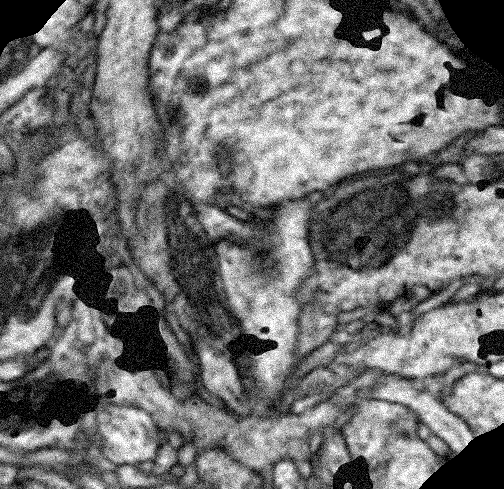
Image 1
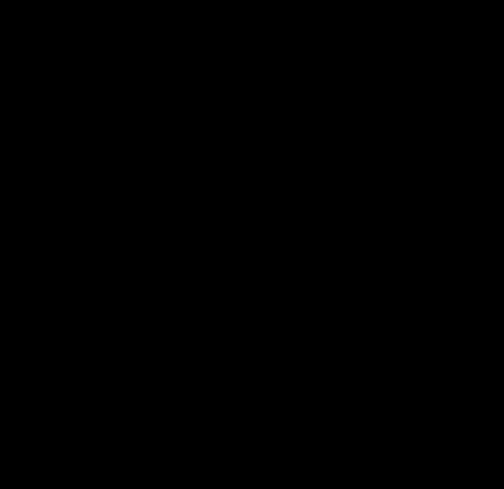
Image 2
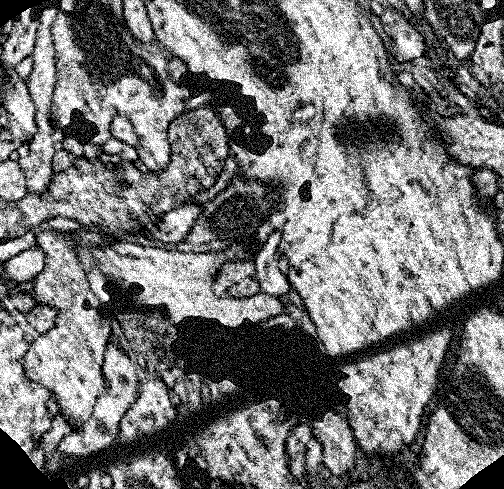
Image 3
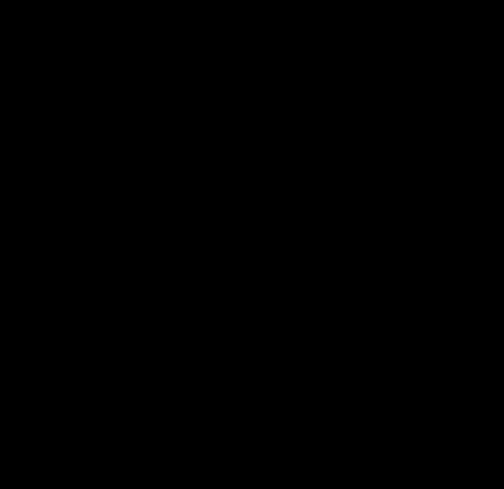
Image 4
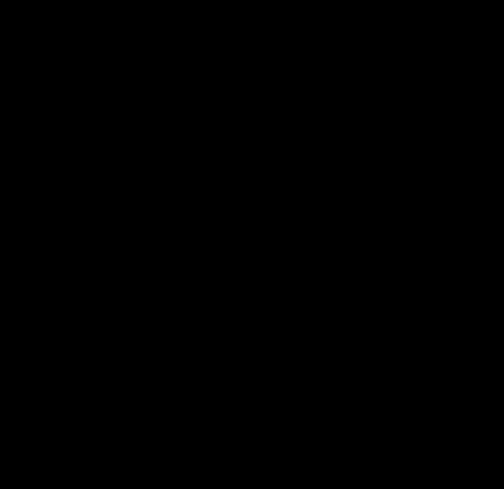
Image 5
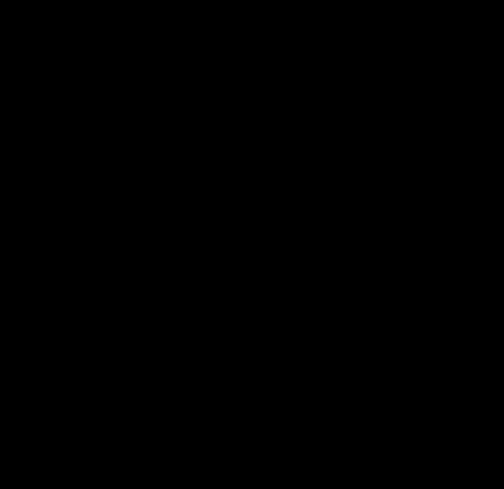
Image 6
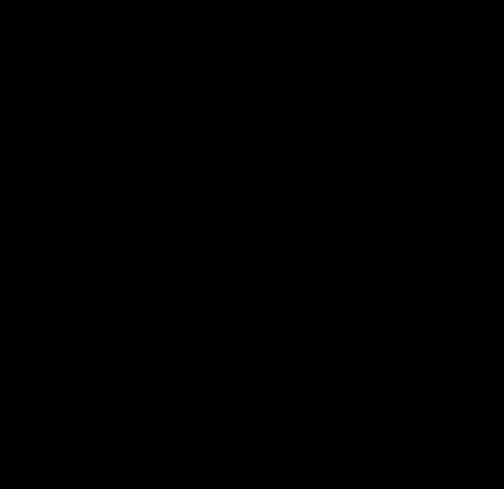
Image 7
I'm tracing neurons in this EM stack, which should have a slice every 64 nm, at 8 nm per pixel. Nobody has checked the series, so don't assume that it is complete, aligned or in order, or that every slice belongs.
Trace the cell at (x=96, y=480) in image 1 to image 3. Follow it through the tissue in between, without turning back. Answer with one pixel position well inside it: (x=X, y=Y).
(x=24, y=66)

